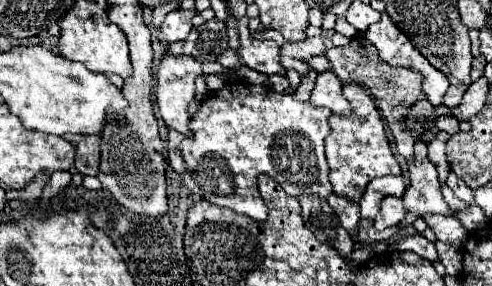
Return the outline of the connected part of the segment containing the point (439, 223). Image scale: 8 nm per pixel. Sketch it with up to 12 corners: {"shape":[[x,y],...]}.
{"shape":[[426,216],[438,240],[462,246],[468,230],[458,218]]}

